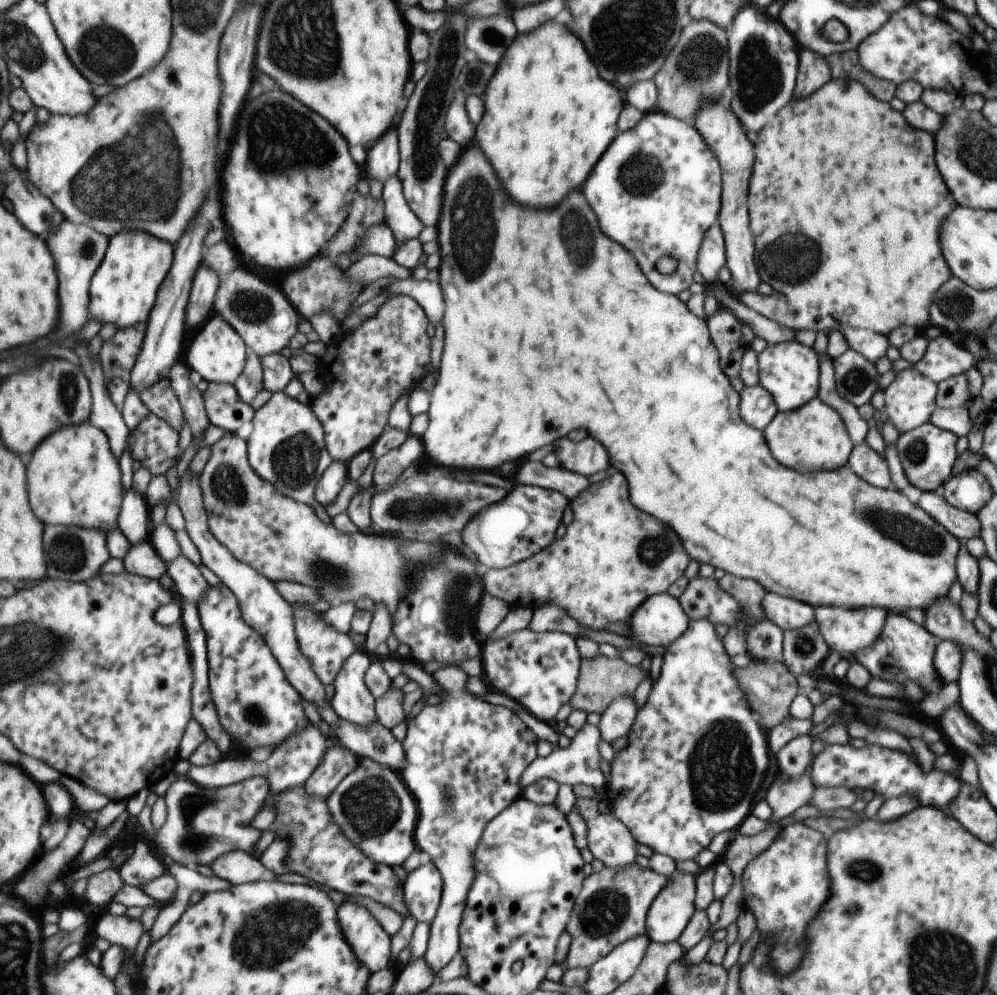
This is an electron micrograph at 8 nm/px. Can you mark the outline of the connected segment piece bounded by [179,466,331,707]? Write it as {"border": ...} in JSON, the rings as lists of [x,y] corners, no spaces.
{"border":[[[190,466],[185,471],[185,474],[181,478],[179,489],[179,507],[186,520],[187,532],[195,544],[196,550],[201,556],[201,562],[204,563],[220,580],[223,584],[226,584],[236,595],[240,602],[240,609],[244,615],[246,623],[252,626],[261,637],[268,643],[269,648],[276,655],[276,659],[280,662],[280,665],[285,671],[286,678],[289,682],[300,692],[303,699],[310,701],[313,706],[327,707],[331,706],[331,703],[325,704],[325,688],[322,680],[315,674],[310,660],[301,652],[299,643],[297,642],[296,630],[294,627],[294,610],[292,604],[289,604],[277,590],[274,581],[267,578],[262,572],[259,572],[256,568],[251,566],[251,563],[243,562],[239,560],[224,544],[221,544],[215,535],[211,532],[208,525],[208,514],[205,508],[204,496],[200,485],[200,476],[193,477],[190,472]]]}

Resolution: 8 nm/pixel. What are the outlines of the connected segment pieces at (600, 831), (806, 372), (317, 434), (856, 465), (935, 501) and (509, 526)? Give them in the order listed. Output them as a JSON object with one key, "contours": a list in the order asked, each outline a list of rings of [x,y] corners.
{"contours":[[[[575,799],[574,805],[585,819],[587,827],[586,847],[605,867],[616,869],[633,864],[637,855],[635,836],[611,814],[597,811],[593,799]]],[[[793,339],[766,345],[761,352],[756,354],[756,359],[758,384],[771,395],[779,412],[799,409],[819,392],[820,370],[817,370],[817,358],[815,358],[813,348],[807,348]]],[[[279,391],[256,411],[252,426],[255,434],[248,439],[248,455],[253,468],[271,481],[284,495],[320,509],[316,488],[320,478],[335,460],[327,446],[324,422],[311,404]]],[[[865,443],[857,445],[852,450],[848,460],[848,467],[853,471],[853,474],[861,477],[871,486],[885,489],[889,488],[889,484],[891,484],[885,462]]],[[[921,491],[915,506],[924,510],[956,539],[965,542],[968,538],[977,537],[979,534],[978,518],[974,514],[953,508],[935,491]]],[[[518,484],[506,491],[500,501],[474,514],[460,530],[460,537],[483,566],[504,569],[531,558],[551,544],[565,506],[567,499],[559,491]]]]}

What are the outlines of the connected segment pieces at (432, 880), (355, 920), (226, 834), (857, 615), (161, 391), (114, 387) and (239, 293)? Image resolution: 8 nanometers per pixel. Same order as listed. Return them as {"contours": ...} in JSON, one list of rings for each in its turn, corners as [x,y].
{"contours":[[[[429,861],[406,874],[402,882],[402,899],[408,914],[416,922],[430,923],[439,908],[443,879]]],[[[347,896],[338,907],[338,918],[345,938],[353,947],[358,961],[369,970],[378,971],[389,962],[389,937],[386,931],[365,908]]],[[[189,758],[181,759],[178,762],[175,774],[179,777],[165,792],[165,804],[169,806],[169,820],[167,820],[165,826],[159,832],[157,837],[159,847],[157,847],[156,851],[166,862],[171,858],[171,861],[189,866],[191,866],[191,862],[193,864],[212,864],[223,854],[227,854],[231,850],[239,850],[239,848],[245,850],[245,852],[251,852],[255,848],[255,844],[259,842],[259,838],[261,838],[261,831],[253,828],[253,814],[257,814],[263,808],[263,802],[269,796],[269,788],[271,788],[269,780],[255,776],[255,778],[245,780],[245,782],[235,784],[235,786],[227,785],[219,788],[219,790],[211,790],[209,787],[201,786],[191,781],[191,779],[185,778],[185,774],[187,774],[191,765],[192,762]]],[[[819,606],[815,608],[814,621],[833,652],[846,656],[876,641],[883,618],[885,612],[881,608],[845,610],[835,606]]],[[[169,378],[152,384],[139,396],[149,412],[169,421],[178,431],[183,428],[184,410]]],[[[137,326],[119,329],[113,338],[103,342],[99,352],[108,389],[118,407],[122,407],[127,398],[132,370],[139,358],[145,335],[144,328]]],[[[235,270],[227,276],[225,282],[221,282],[215,302],[215,313],[225,317],[245,339],[249,350],[257,352],[261,357],[281,352],[299,332],[299,320],[302,316],[294,304],[291,304],[290,298],[275,286],[261,282],[257,276],[245,270]]]]}

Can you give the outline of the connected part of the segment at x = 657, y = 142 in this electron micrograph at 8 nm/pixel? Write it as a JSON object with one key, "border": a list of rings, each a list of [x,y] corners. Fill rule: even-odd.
{"border":[[[653,110],[644,113],[633,128],[617,134],[617,142],[613,142],[613,146],[605,148],[605,152],[601,154],[601,158],[593,166],[591,174],[585,178],[581,190],[585,190],[585,198],[589,198],[589,202],[593,202],[593,210],[597,210],[597,218],[601,218],[601,226],[605,226],[605,234],[609,234],[609,238],[613,238],[615,242],[621,242],[621,246],[625,246],[625,250],[633,250],[633,254],[637,254],[637,262],[641,262],[641,270],[645,270],[645,276],[649,278],[649,282],[653,282],[653,286],[657,286],[657,290],[663,290],[665,294],[676,295],[677,292],[688,289],[690,284],[694,282],[695,256],[698,256],[698,251],[700,250],[702,239],[705,238],[706,231],[716,222],[720,209],[720,175],[718,160],[715,158],[713,151],[705,144],[696,127],[683,119],[665,114],[663,111]],[[663,255],[670,256],[676,262],[671,274],[661,274],[655,268],[655,263]]]}

